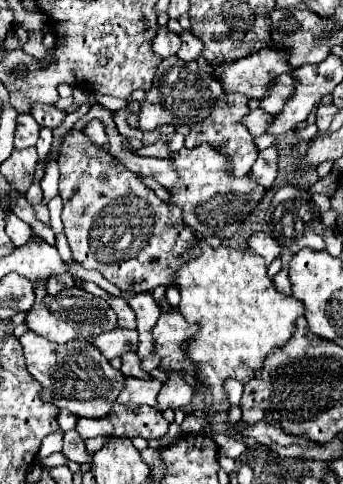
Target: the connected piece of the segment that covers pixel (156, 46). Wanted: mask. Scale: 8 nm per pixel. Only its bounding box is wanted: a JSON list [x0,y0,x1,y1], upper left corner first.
[153,27,181,59]

